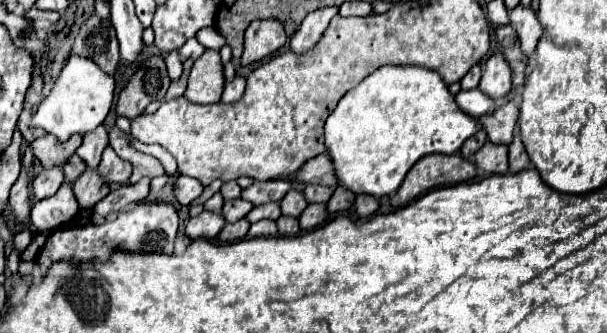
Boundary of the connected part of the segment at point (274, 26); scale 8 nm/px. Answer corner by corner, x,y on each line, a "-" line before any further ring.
276,19
252,21
250,27
246,29
242,65
250,65
264,57
270,57
284,43
286,43
286,33
284,33
284,27
280,21
276,21

